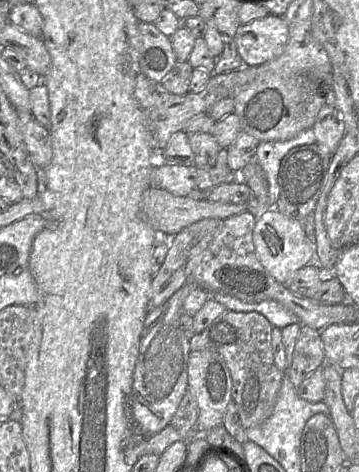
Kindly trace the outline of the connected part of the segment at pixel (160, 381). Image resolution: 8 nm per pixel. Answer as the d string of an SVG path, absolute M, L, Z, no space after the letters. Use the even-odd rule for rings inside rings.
M188 281L178 289L164 304L148 310L140 336L139 355L133 373L131 410L133 417L147 435L154 435L169 425L183 396L188 389L188 361L190 344L186 333L180 327L182 305L190 291L198 287Z

